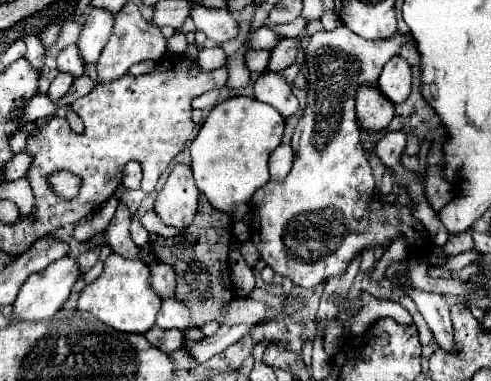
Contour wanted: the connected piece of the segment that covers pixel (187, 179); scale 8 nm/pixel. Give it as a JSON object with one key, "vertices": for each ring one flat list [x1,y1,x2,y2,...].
{"vertices":[[175,165,163,189,157,193,153,211,165,225,187,227,197,213,199,189,195,187,191,167]]}

